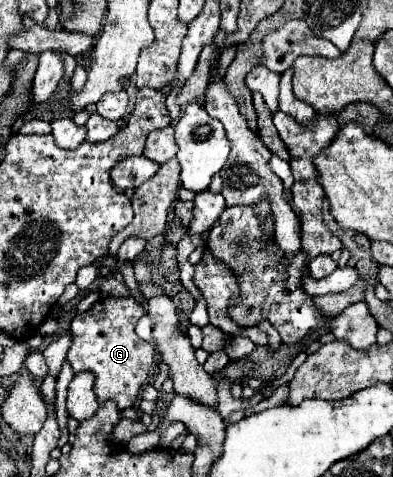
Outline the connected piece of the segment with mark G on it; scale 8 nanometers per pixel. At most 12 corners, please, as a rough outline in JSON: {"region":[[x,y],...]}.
{"region":[[131,296],[71,322],[67,360],[97,400],[135,404],[155,364],[154,324]]}

